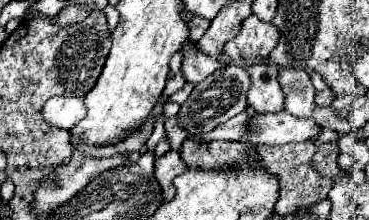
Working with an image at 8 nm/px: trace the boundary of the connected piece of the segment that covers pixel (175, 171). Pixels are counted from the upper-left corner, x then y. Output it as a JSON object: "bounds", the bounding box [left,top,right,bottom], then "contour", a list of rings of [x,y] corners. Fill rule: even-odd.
{"bounds":[155,150,187,202],"contour":[[[169,150],[167,154],[163,154],[161,158],[155,160],[155,178],[163,188],[165,194],[165,202],[169,202],[169,198],[173,198],[175,194],[175,186],[173,186],[173,178],[183,174],[187,170],[185,162],[181,160],[179,152]]]}

